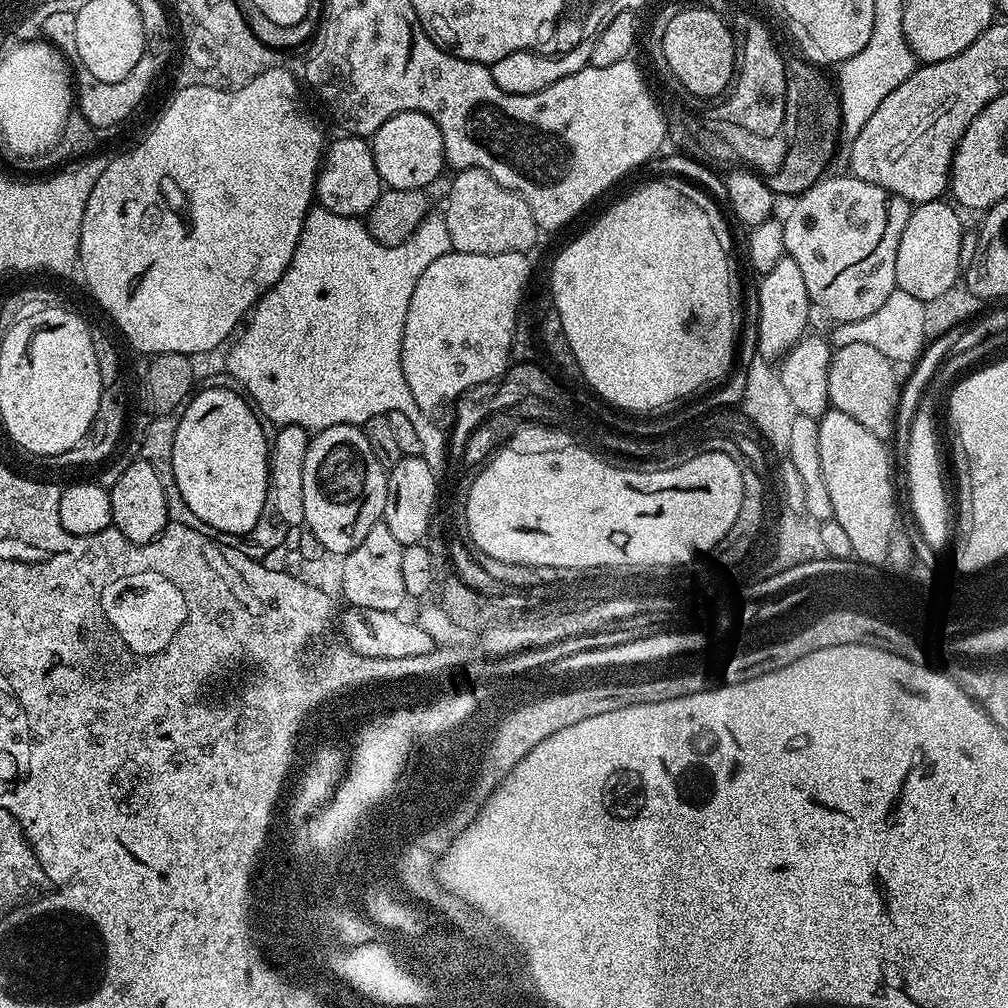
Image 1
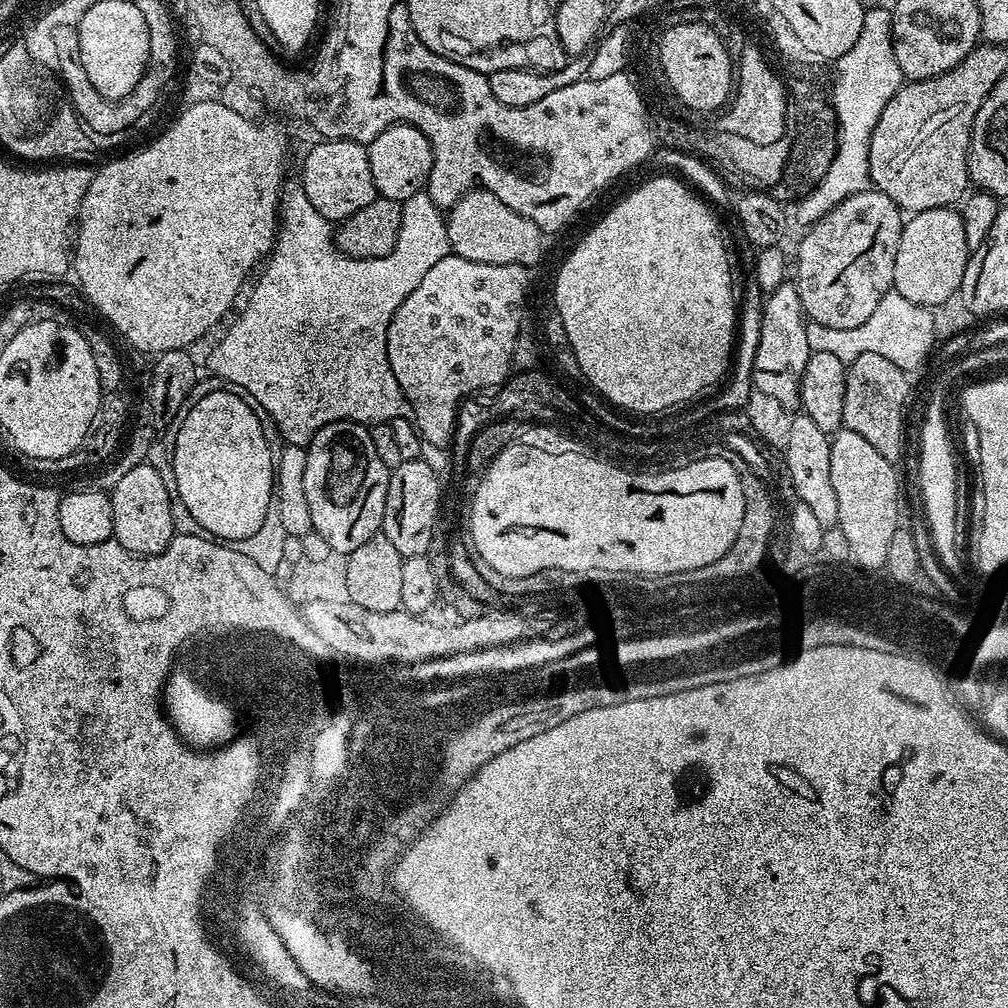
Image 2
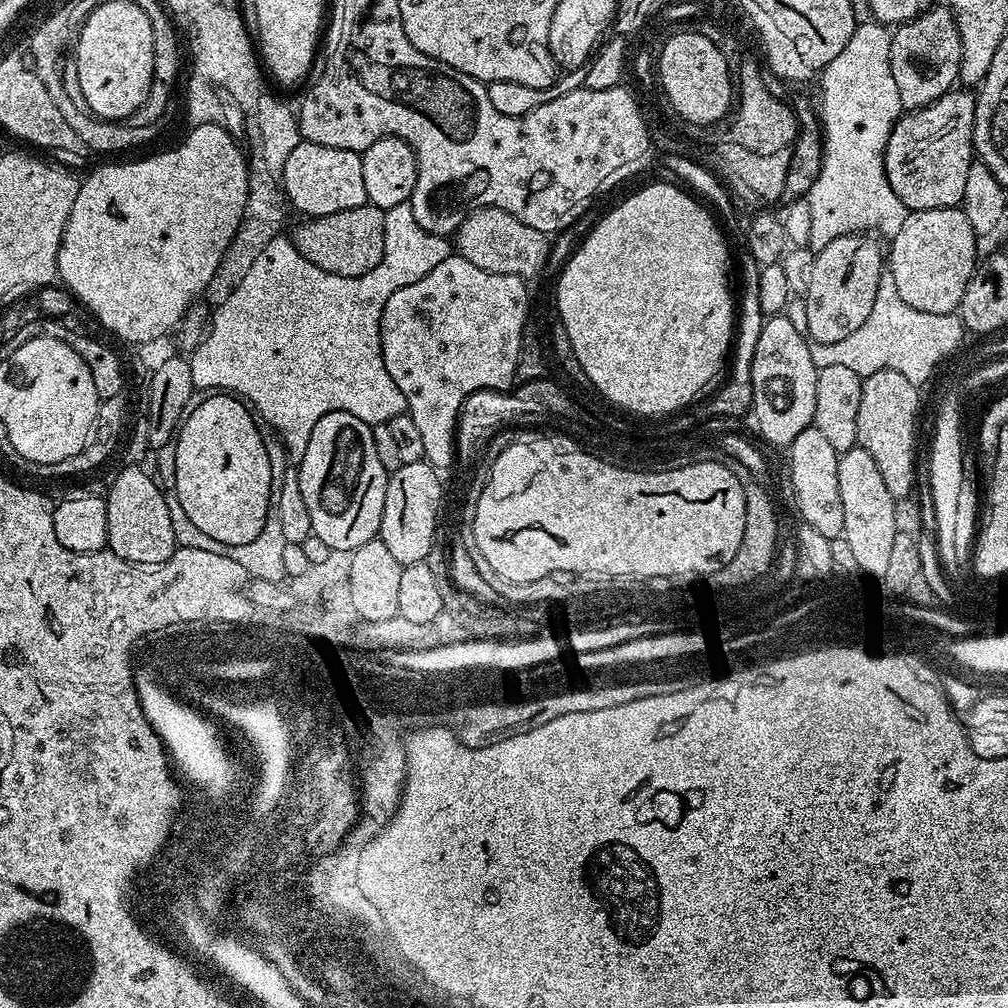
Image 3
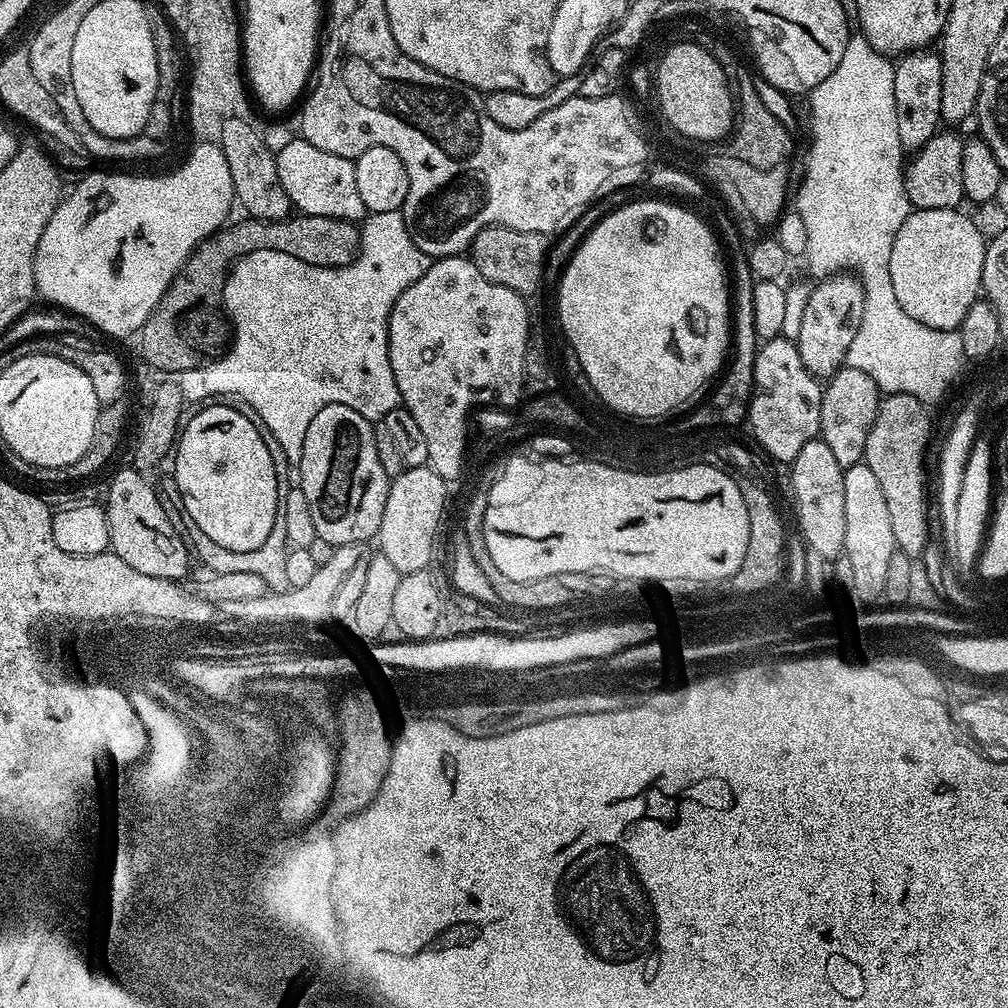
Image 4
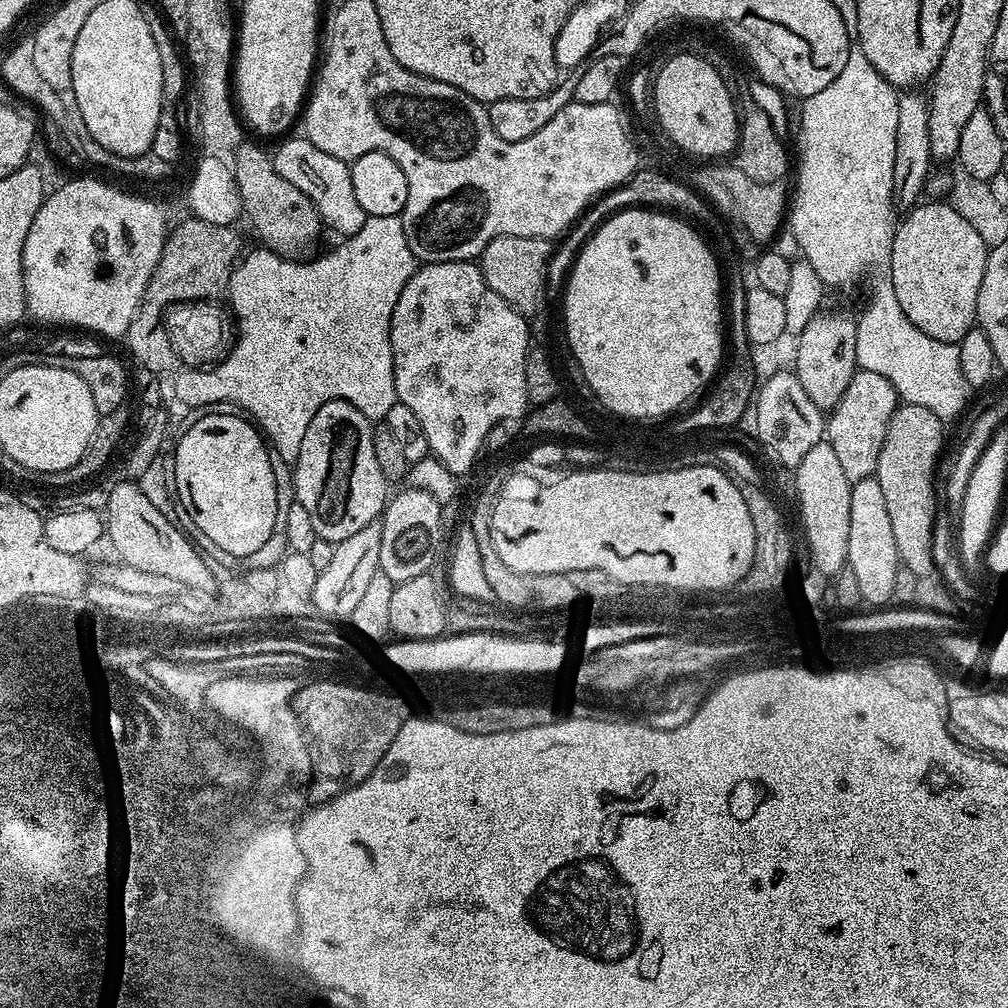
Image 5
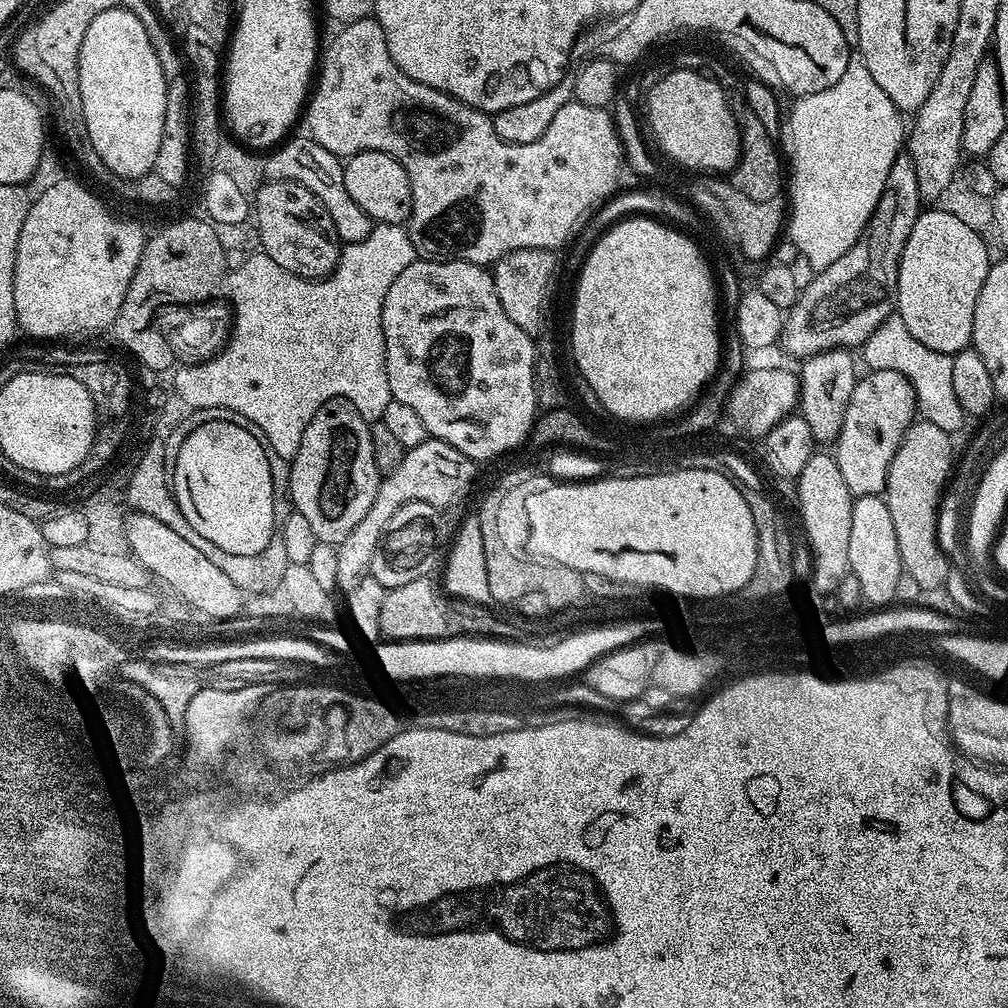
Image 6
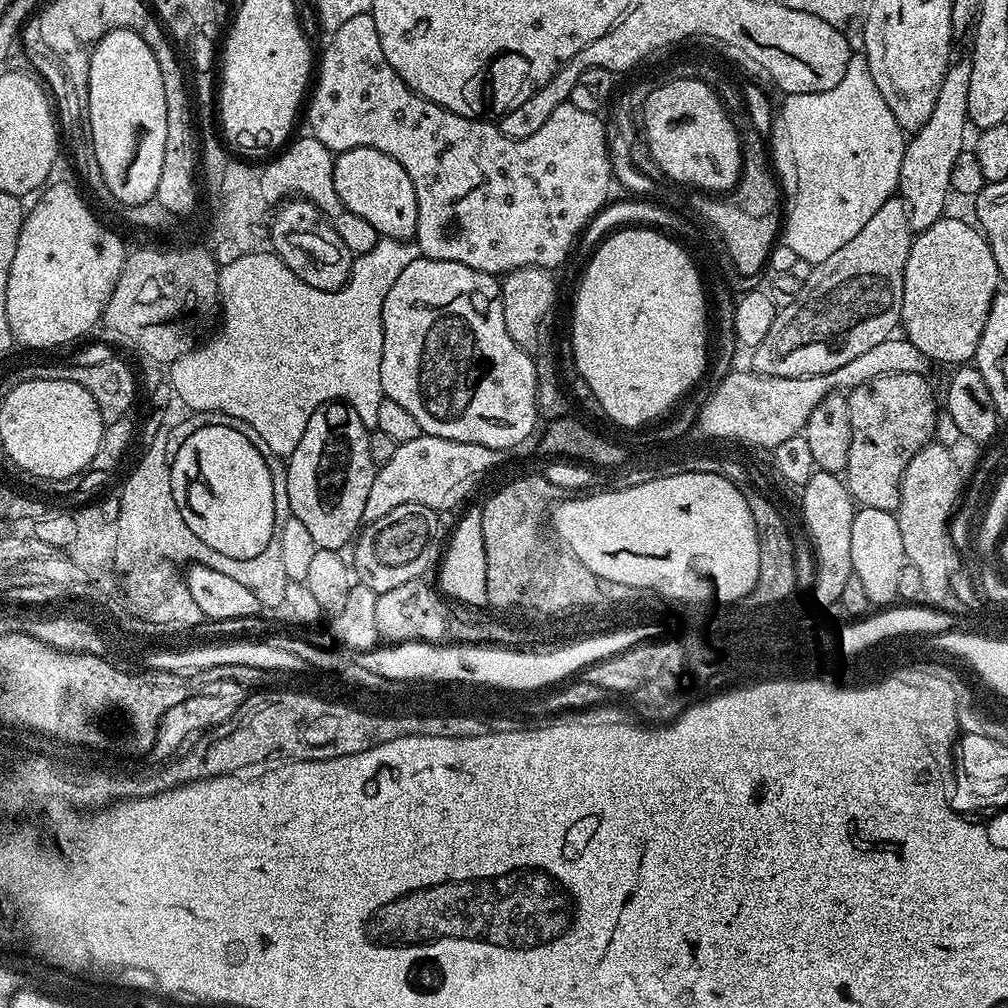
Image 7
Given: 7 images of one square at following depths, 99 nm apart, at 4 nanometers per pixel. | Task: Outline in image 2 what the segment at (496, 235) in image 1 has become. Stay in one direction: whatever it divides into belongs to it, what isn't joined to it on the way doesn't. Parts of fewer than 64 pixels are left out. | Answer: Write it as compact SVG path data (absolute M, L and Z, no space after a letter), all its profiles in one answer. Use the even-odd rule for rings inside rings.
M479 186L465 194L453 208L447 209L448 247L451 255L486 262L490 266L522 266L529 270L540 264L538 257L546 250L545 233L530 218L522 218L502 198L494 198Z

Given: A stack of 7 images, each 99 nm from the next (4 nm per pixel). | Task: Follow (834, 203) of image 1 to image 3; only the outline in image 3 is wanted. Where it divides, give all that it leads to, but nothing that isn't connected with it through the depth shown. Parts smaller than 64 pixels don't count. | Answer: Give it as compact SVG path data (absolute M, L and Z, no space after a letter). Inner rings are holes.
M872 234L839 236L815 253L816 261L808 272L808 293L804 296L803 327L809 341L842 342L866 322L874 307L874 294L878 294L878 282L886 272L886 252L883 247L880 249L879 242Z

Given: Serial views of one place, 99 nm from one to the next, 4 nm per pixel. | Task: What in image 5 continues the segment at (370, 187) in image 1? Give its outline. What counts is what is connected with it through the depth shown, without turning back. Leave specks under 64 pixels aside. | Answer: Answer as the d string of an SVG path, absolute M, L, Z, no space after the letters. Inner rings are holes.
M297 138L288 140L271 157L274 170L282 178L302 190L302 194L316 207L321 221L328 224L340 235L347 238L358 234L362 226L368 221L368 215L362 210L358 198L354 195L354 182L349 161L334 158L334 154L326 154L326 150L318 150L314 142Z

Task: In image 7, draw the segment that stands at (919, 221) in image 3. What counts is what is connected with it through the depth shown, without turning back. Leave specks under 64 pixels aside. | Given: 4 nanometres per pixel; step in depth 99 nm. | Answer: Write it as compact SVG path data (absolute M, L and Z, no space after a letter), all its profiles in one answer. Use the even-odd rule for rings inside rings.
M944 216L924 232L915 233L910 246L900 315L903 335L937 365L967 365L978 350L1000 283L994 254L979 227Z

